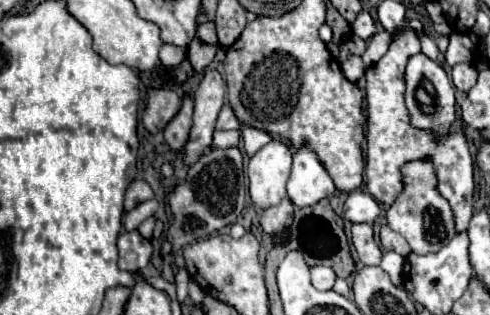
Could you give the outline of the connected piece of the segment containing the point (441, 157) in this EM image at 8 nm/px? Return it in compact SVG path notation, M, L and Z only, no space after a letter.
M405 29L393 35L389 51L369 69L365 71L365 95L367 101L367 130L366 130L366 159L365 177L369 193L385 203L391 205L401 191L401 173L399 167L407 161L429 157L435 165L437 179L439 179L439 193L449 201L453 215L455 215L455 229L467 231L467 225L473 215L473 159L469 153L469 145L463 133L451 133L447 139L439 141L433 131L421 131L411 127L407 107L403 101L405 91L405 65L409 57L421 53L419 39L413 31Z

